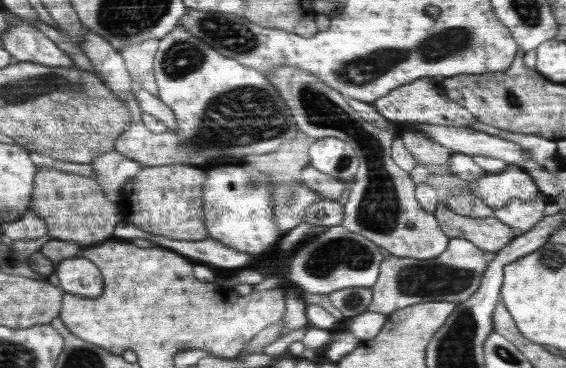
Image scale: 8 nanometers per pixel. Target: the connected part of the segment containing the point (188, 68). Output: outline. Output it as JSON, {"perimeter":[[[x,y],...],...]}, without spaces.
{"perimeter":[[[177,25],[175,30],[169,32],[160,41],[159,50],[155,56],[154,72],[156,75],[156,84],[159,86],[158,97],[172,108],[177,120],[177,129],[163,134],[157,134],[151,129],[145,127],[142,119],[141,105],[136,102],[133,95],[133,86],[130,78],[127,77],[125,66],[125,57],[121,49],[113,48],[113,45],[105,40],[105,37],[98,35],[91,29],[85,28],[80,48],[89,57],[92,62],[94,72],[100,79],[108,84],[114,95],[121,95],[125,104],[129,104],[130,112],[133,112],[132,124],[129,124],[128,130],[122,132],[114,144],[115,152],[120,152],[123,156],[141,163],[143,167],[160,167],[172,164],[186,164],[201,166],[213,158],[225,158],[225,156],[247,156],[247,154],[267,154],[277,150],[283,142],[289,142],[295,132],[294,114],[291,112],[288,104],[283,102],[279,92],[269,84],[269,80],[259,74],[259,70],[242,65],[240,61],[234,58],[227,58],[214,47],[205,44],[199,36],[193,36],[185,27]]]}

